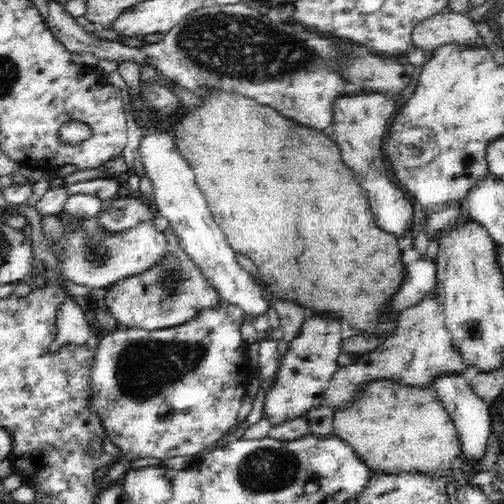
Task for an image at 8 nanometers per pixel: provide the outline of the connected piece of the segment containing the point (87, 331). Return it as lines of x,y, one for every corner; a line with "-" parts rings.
67,296
57,313
57,338
54,347
62,345
86,345
93,335
81,300

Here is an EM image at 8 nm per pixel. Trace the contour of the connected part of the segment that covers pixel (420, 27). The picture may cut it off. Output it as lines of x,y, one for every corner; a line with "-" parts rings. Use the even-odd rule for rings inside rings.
442,11
418,23
413,28
411,39
414,48
424,50
434,50
442,45
484,45
474,21
464,14

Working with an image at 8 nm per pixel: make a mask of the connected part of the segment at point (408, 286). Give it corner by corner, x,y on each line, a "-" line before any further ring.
428,256
419,257
418,260
405,265
405,276
402,279
402,288
394,294
394,300
390,300
390,308
394,313
402,313
423,300
437,284
436,261

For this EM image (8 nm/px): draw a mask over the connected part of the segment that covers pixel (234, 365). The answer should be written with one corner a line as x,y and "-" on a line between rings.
222,301
220,308
201,312
201,314
194,316
194,320
190,320
186,324
178,324
176,328
148,331
142,328
120,326
115,332
106,334
107,336
100,340
97,354
94,358
94,368
90,372
92,398
90,398
89,404
92,405
93,412
101,417
102,427
106,430
106,437
120,449
121,464
125,464
133,458
144,458
145,456
152,456
152,458
158,458
158,460
168,460
168,458
174,458
174,456
197,457
204,448
214,446
228,432
236,428
238,410
240,410
240,405
244,398
244,390
252,388
252,385
254,385
254,380
249,375
251,369
250,366
248,367
248,360
243,360
247,358
248,346
240,332
244,315
242,308

